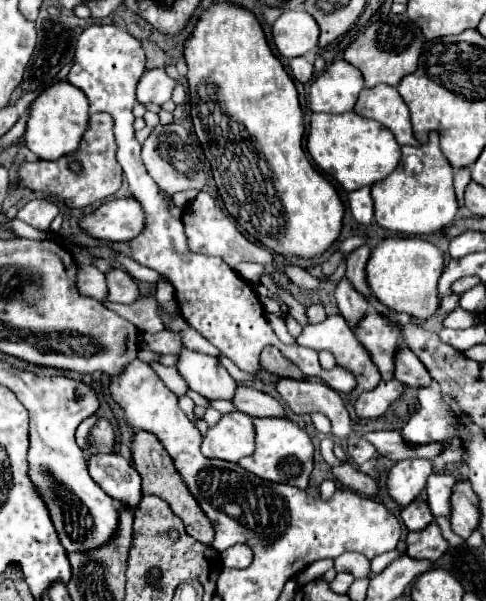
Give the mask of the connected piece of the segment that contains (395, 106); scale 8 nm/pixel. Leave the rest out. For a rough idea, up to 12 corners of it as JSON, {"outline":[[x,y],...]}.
{"outline":[[394,86],[364,88],[354,112],[386,126],[400,146],[420,144]]}

